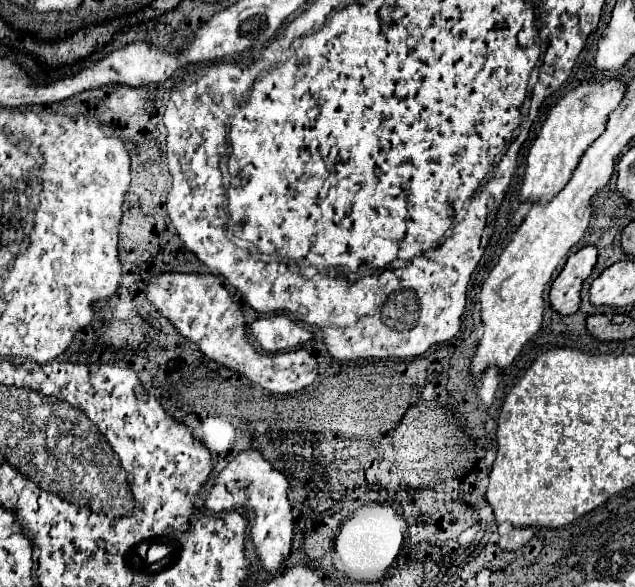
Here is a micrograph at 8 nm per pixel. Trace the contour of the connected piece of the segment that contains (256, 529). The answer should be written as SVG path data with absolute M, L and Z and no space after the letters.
M242 451L236 455L236 459L232 459L228 463L228 467L218 475L216 485L212 487L208 499L206 499L206 509L214 511L214 513L222 513L222 511L230 511L232 507L252 507L252 541L254 545L260 543L260 547L256 547L258 557L262 561L262 569L264 571L276 571L282 561L288 559L290 555L290 545L292 545L292 511L290 511L290 503L286 497L288 491L288 481L284 477L284 473L276 471L264 457L260 451Z

